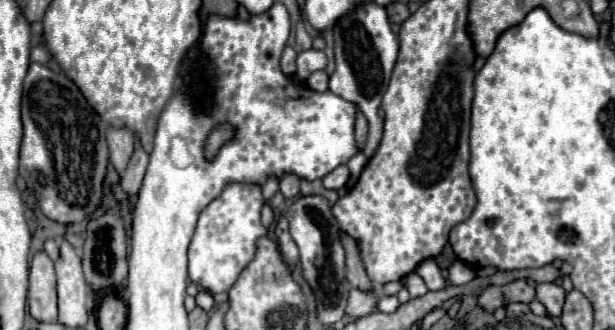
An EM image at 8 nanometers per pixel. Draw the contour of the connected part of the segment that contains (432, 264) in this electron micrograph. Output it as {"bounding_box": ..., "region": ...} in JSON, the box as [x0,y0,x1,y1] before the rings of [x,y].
{"bounding_box":[415,258,445,290],"region":[[[433,258],[423,260],[423,262],[415,268],[415,274],[419,274],[419,276],[425,280],[425,284],[427,284],[429,290],[441,290],[441,288],[445,288],[445,280],[441,278],[439,266],[437,266],[437,262],[435,262]]]}

